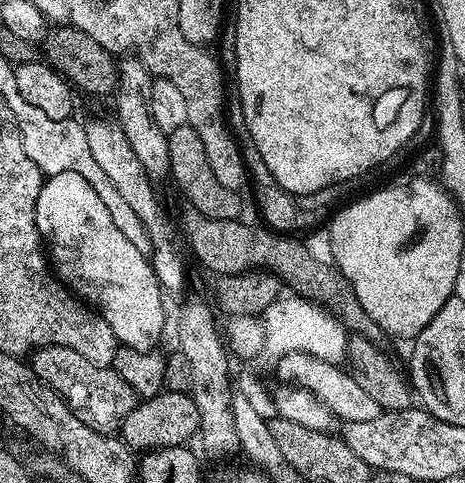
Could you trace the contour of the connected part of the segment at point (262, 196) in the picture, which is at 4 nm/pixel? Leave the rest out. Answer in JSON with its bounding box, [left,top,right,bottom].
[228,101,342,233]

